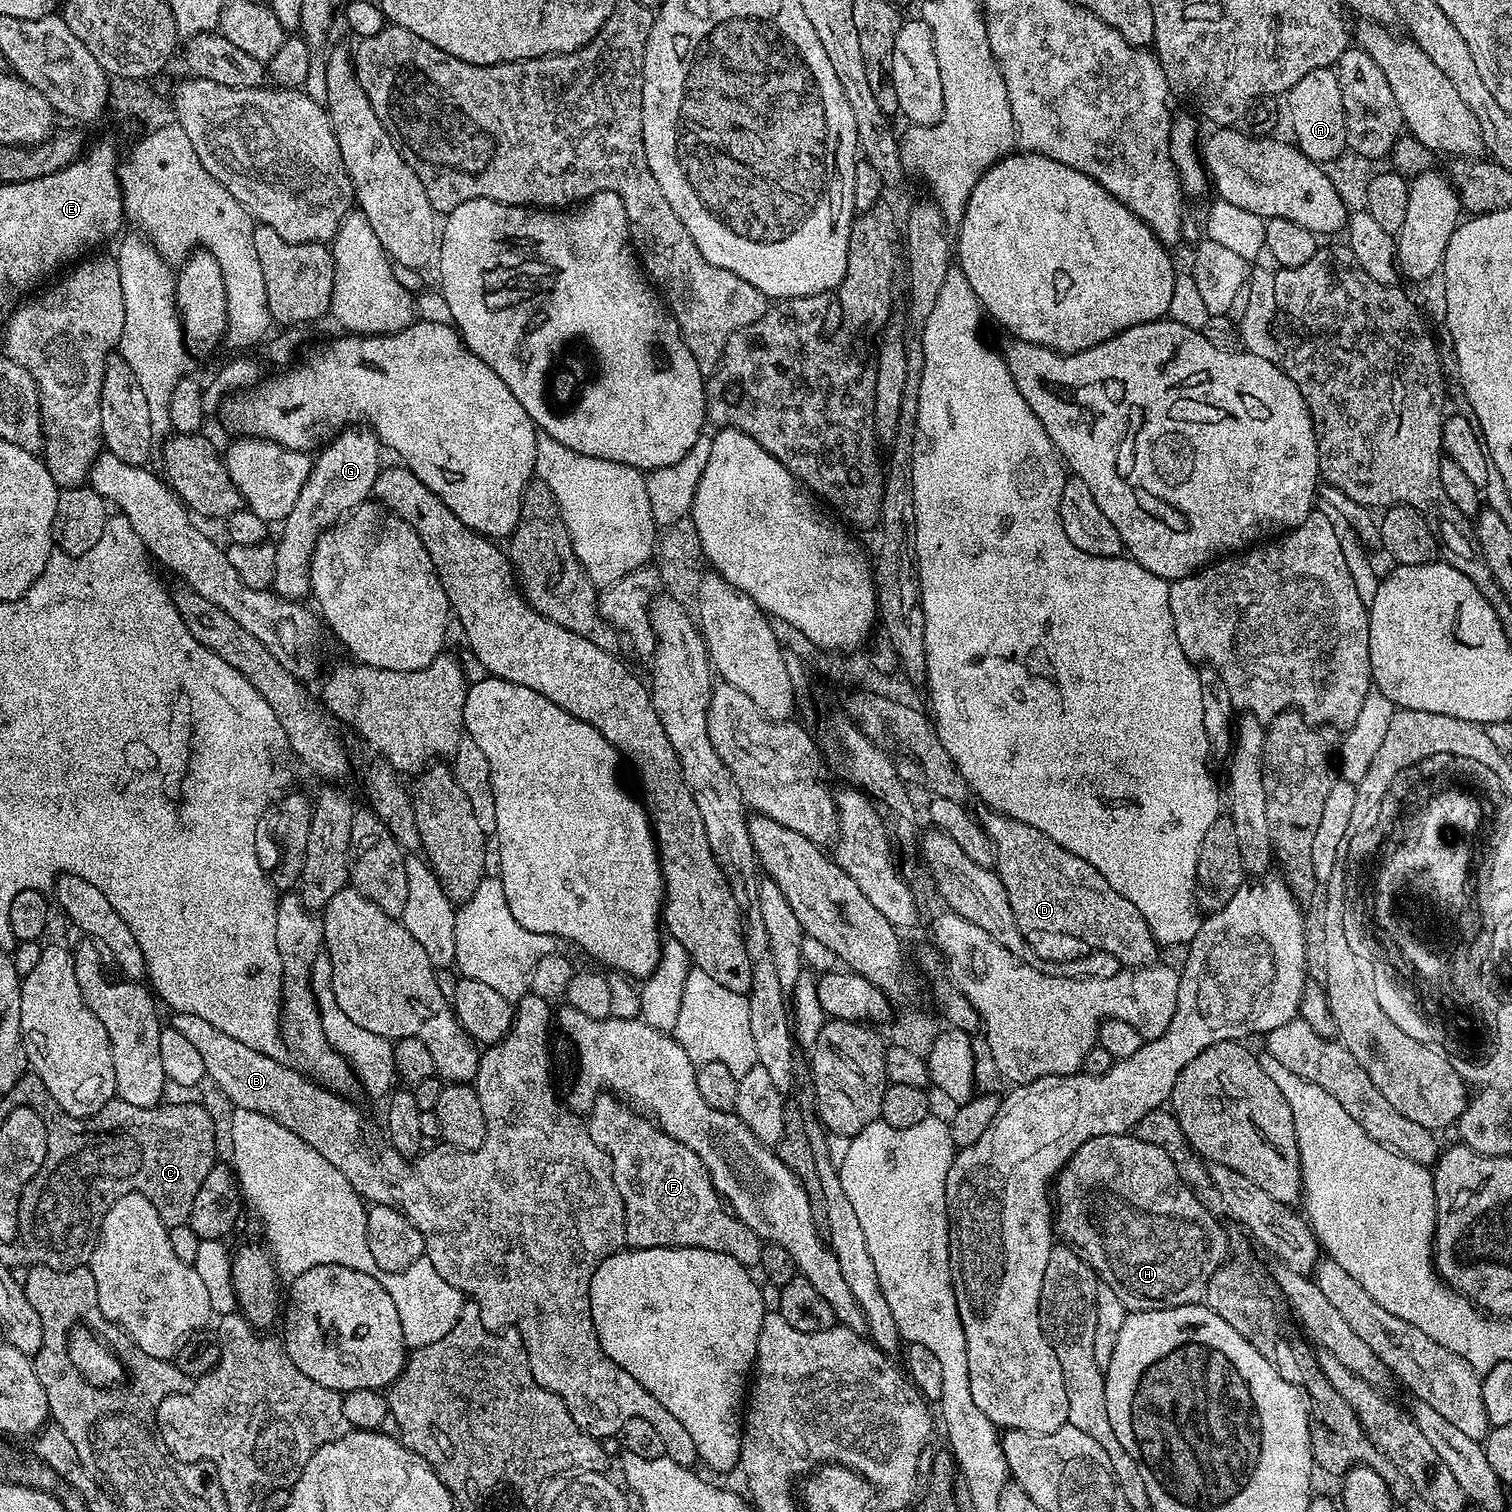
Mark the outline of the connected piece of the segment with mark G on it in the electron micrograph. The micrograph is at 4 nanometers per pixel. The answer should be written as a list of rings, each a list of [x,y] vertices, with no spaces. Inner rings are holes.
[[[349,426],[336,433],[319,449],[312,473],[294,502],[294,510],[282,521],[284,533],[275,541],[274,582],[276,595],[286,600],[303,601],[312,590],[312,556],[320,535],[336,527],[345,516],[356,511],[372,496],[374,482],[380,478],[382,441],[367,426]]]

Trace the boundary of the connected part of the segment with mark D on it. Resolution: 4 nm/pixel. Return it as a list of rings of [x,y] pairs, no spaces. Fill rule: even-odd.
[[[987,806],[981,809],[978,819],[992,839],[994,871],[1006,890],[1018,930],[1039,956],[1047,960],[1074,960],[1086,952],[1105,952],[1114,954],[1114,958],[1118,958],[1120,965],[1126,968],[1145,968],[1157,963],[1158,945],[1146,918],[1138,906],[1134,906],[1130,898],[1122,898],[1122,894],[1118,894],[1118,890],[1114,890],[1114,886],[1110,886],[1110,882],[1106,882],[1106,878],[1102,878],[1102,874],[1090,866],[1090,862],[1078,858],[1078,854],[1070,854],[1070,850],[1058,846],[1054,838],[1042,834],[1042,830],[1026,822],[993,812]]]

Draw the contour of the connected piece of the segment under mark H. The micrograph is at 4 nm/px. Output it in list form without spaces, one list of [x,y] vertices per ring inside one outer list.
[[[1113,1134],[1110,1136],[1099,1136],[1090,1138],[1078,1146],[1076,1153],[1064,1163],[1064,1168],[1060,1172],[1054,1184],[1054,1228],[1065,1245],[1074,1249],[1090,1267],[1096,1271],[1097,1277],[1102,1281],[1103,1287],[1114,1290],[1118,1294],[1122,1306],[1129,1312],[1149,1312],[1159,1308],[1177,1308],[1187,1304],[1199,1304],[1203,1301],[1204,1293],[1208,1291],[1208,1283],[1221,1264],[1230,1256],[1230,1240],[1224,1233],[1224,1228],[1212,1217],[1212,1212],[1192,1193],[1193,1189],[1180,1180],[1178,1170],[1174,1162],[1170,1162],[1170,1157],[1158,1150],[1158,1146],[1150,1146],[1150,1142],[1142,1142],[1134,1134]]]

